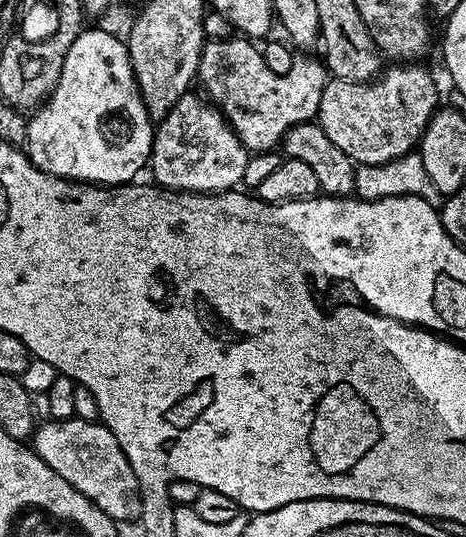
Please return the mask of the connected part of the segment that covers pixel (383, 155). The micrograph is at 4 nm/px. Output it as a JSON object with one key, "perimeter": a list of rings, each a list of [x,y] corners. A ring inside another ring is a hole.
{"perimeter":[[[396,63],[391,67],[373,81],[329,80],[322,91],[318,123],[356,165],[390,163],[413,152],[441,104],[442,93],[440,97],[435,79],[420,63]]]}

